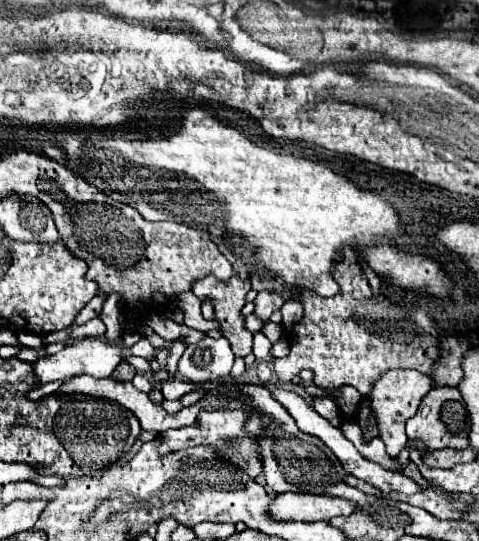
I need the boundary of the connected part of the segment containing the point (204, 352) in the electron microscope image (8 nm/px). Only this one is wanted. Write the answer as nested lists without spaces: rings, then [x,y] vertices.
[[[205,336],[197,344],[187,346],[185,354],[179,360],[177,376],[189,382],[213,382],[217,378],[225,378],[231,372],[235,354],[227,338],[213,340]]]

